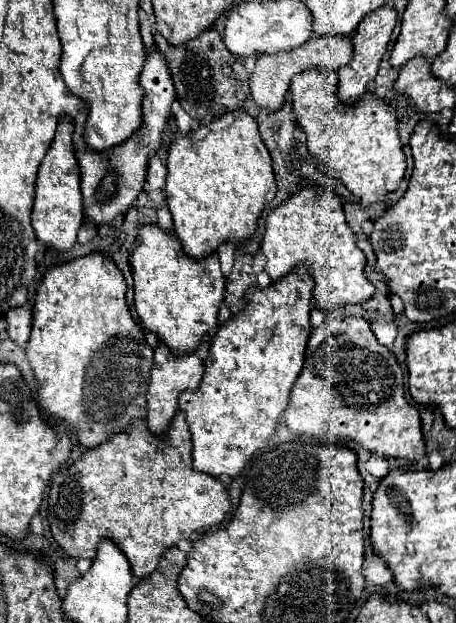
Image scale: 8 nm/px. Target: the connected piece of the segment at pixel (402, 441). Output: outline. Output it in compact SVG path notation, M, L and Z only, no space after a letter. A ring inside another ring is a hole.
M329 317L323 325L311 331L307 341L305 365L301 375L293 383L289 405L283 413L285 425L297 433L307 435L321 443L357 443L371 453L383 457L399 457L407 461L419 461L425 455L425 439L421 431L421 419L415 405L405 399L403 369L395 355L383 347L373 335L369 321L363 317Z

